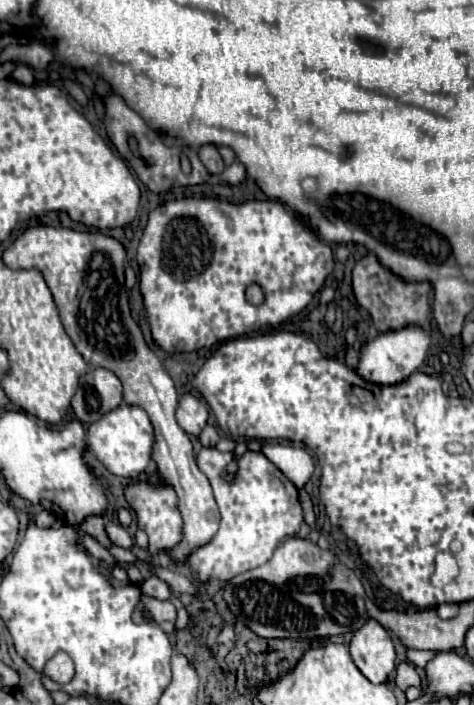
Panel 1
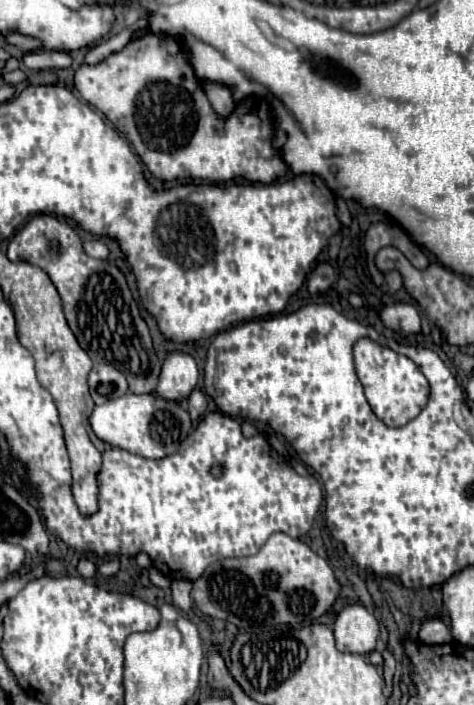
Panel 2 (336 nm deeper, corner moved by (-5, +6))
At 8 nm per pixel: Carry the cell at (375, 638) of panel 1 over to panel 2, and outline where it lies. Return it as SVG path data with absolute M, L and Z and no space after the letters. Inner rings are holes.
M347 604L335 618L333 634L339 650L369 654L379 638L379 622L361 604Z

